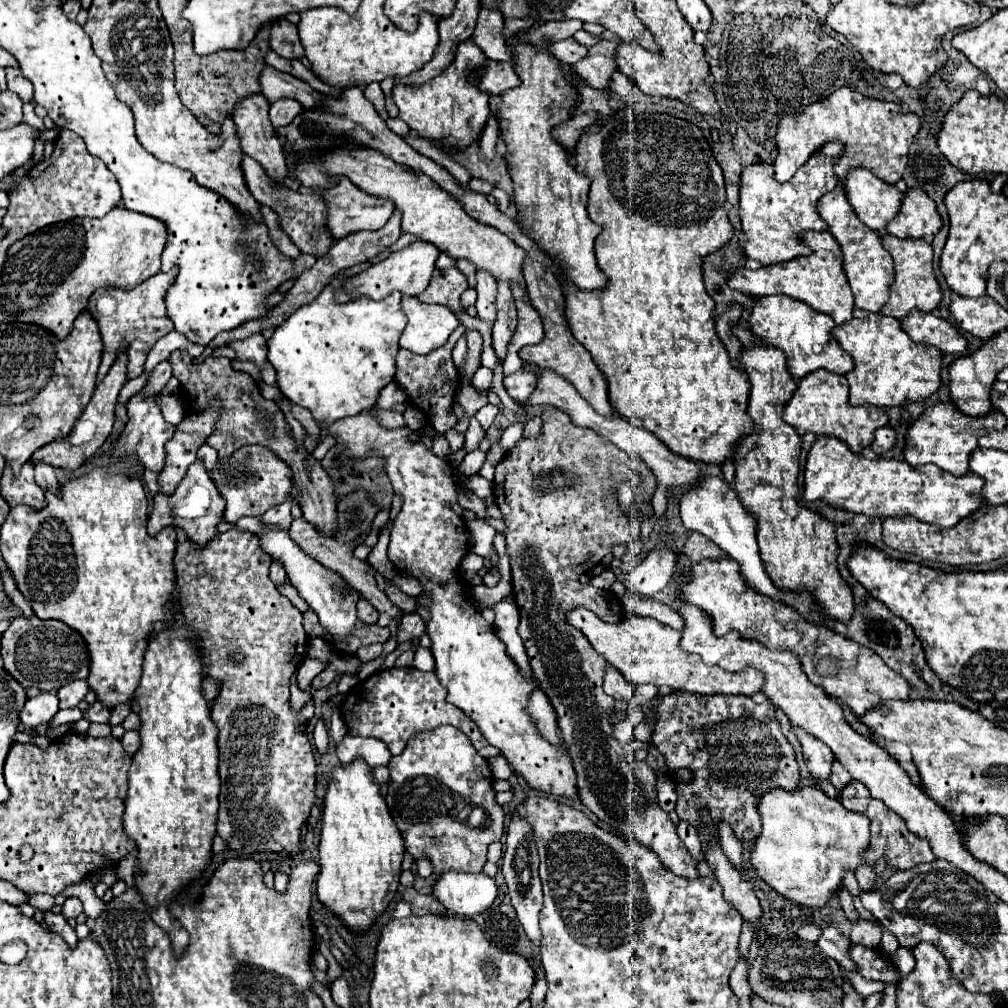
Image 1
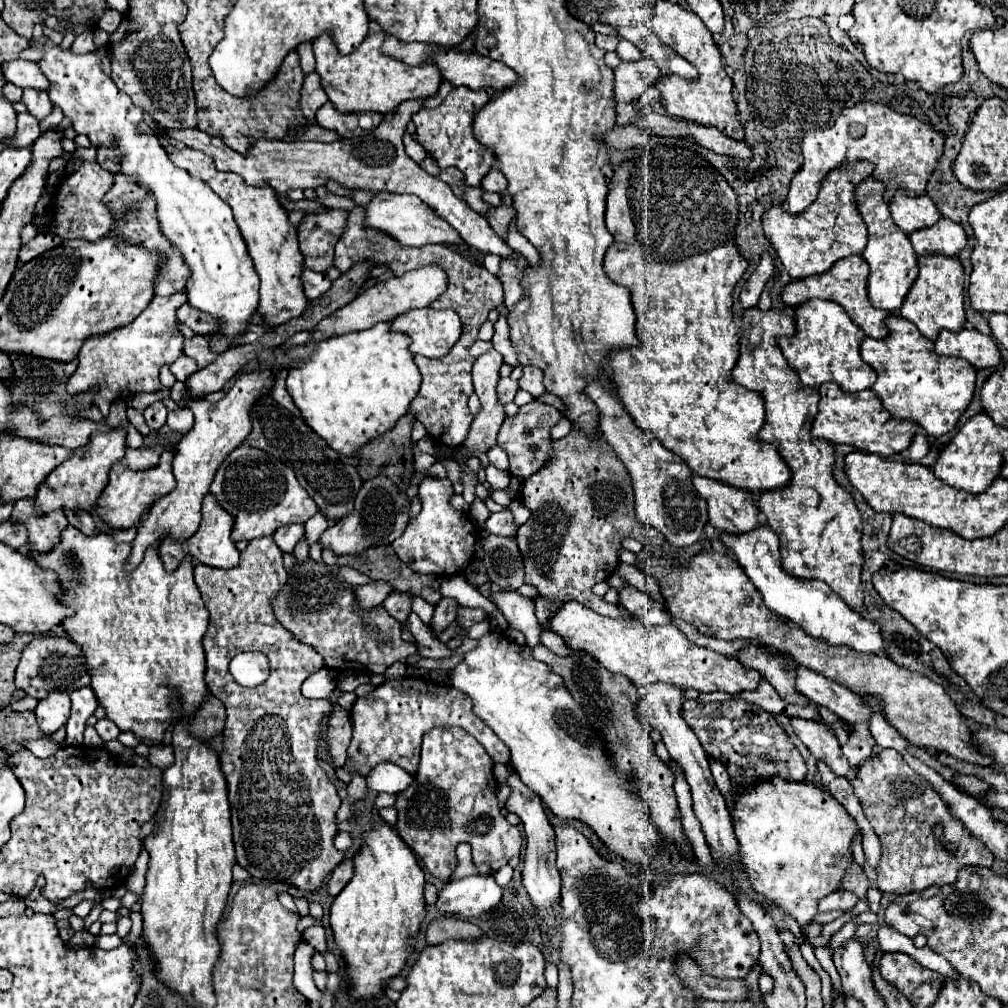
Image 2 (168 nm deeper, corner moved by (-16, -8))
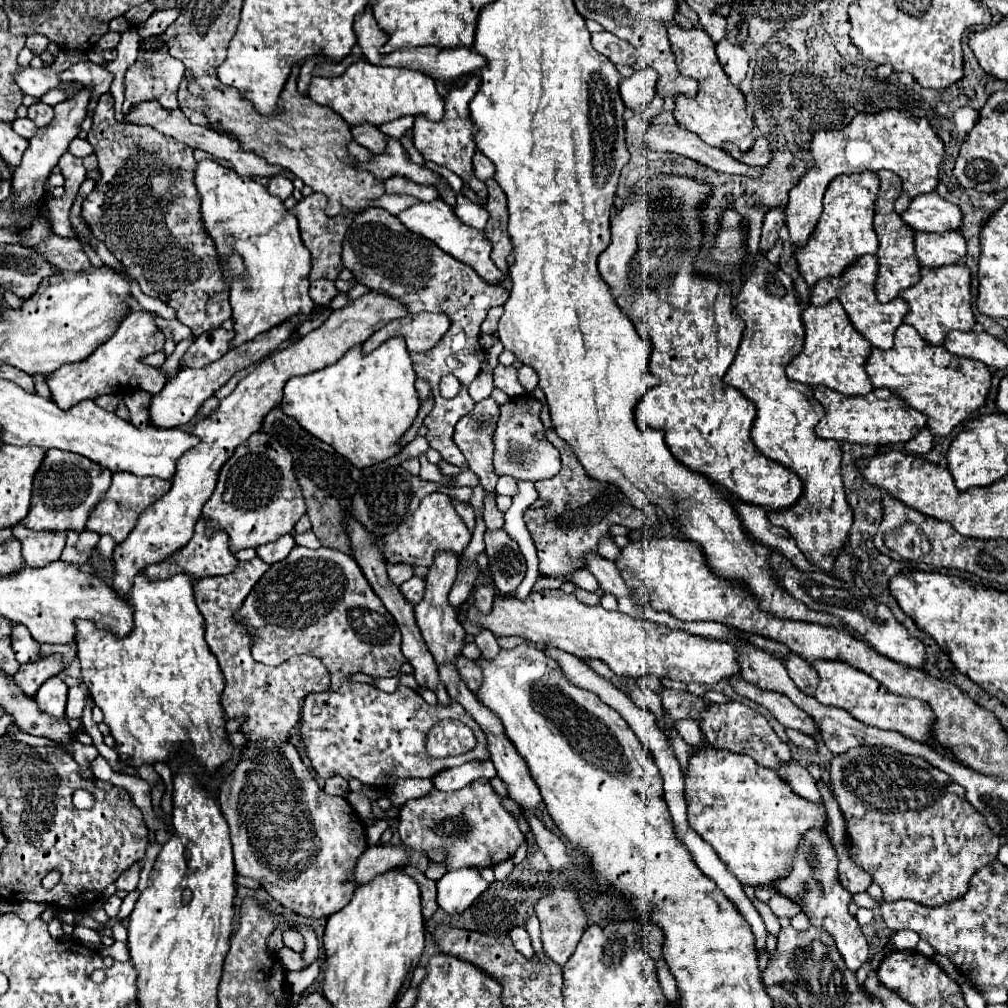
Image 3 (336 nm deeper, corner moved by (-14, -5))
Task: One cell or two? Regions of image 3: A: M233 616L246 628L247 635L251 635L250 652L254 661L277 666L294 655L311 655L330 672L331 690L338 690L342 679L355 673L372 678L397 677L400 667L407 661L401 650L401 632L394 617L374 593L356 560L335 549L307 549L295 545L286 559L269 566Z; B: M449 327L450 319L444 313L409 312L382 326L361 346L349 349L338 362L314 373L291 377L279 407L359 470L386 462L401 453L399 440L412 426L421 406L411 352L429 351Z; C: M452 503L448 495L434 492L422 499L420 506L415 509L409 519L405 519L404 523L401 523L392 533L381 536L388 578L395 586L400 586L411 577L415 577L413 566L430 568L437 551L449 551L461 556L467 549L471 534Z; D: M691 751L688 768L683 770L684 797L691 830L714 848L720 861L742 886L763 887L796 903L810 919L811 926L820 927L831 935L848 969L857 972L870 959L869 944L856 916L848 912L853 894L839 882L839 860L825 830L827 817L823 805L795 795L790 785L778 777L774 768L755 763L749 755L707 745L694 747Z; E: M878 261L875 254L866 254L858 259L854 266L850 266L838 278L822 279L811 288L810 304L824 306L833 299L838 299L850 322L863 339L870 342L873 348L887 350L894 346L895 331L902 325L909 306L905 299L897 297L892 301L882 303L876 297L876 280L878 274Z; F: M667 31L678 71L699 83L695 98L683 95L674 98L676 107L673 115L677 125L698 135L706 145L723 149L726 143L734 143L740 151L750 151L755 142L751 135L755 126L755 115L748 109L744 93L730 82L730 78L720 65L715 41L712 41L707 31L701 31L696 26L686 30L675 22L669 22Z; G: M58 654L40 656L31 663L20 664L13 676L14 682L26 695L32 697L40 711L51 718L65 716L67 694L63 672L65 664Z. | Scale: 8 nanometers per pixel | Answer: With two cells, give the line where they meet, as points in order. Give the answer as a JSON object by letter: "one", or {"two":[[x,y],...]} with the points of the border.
{"A":"one","B":{"two":[[361,346],[361,351],[367,354],[395,335],[404,340],[404,346],[410,352]]},"C":{"two":[[387,564],[408,562],[413,565]]},"D":{"two":[[824,828],[812,827],[801,838],[788,873],[777,878],[770,889]]},"E":"one","F":"one","G":{"two":[[62,674],[58,673],[50,676],[37,689],[33,698]]}}

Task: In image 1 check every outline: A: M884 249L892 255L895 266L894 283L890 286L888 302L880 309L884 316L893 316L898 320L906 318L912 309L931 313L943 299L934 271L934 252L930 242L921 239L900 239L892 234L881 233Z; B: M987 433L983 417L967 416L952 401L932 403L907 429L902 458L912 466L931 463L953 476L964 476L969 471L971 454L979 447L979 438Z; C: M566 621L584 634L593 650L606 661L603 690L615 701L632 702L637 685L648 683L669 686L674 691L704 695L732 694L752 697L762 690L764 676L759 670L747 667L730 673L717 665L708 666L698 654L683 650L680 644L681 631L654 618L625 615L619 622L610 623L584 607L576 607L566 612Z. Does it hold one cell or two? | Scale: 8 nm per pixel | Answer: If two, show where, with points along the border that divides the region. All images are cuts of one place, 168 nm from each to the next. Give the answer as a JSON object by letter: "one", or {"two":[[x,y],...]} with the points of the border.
{"A":"one","B":"one","C":{"two":[[607,665],[615,667],[630,681],[637,684]]}}

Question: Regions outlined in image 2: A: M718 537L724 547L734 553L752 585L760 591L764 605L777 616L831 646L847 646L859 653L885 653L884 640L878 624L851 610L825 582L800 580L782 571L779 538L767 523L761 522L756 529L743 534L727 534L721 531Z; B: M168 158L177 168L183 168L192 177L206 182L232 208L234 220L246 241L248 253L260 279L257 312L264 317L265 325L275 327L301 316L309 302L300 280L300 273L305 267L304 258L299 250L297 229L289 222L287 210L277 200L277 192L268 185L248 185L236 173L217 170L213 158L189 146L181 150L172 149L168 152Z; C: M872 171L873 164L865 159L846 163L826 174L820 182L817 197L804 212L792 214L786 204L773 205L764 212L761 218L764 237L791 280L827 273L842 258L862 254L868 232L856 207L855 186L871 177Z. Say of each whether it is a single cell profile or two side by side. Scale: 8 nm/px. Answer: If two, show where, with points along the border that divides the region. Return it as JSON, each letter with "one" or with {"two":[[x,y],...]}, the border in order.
{"A":"one","B":"one","C":"one"}

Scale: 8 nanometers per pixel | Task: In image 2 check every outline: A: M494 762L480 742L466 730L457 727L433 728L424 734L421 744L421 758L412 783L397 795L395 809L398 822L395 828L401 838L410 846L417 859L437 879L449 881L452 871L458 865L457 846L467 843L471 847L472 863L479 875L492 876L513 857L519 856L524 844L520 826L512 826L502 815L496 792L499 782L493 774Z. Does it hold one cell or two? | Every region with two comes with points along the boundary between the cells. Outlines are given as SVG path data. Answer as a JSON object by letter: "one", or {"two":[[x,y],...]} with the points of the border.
{"A":"one"}

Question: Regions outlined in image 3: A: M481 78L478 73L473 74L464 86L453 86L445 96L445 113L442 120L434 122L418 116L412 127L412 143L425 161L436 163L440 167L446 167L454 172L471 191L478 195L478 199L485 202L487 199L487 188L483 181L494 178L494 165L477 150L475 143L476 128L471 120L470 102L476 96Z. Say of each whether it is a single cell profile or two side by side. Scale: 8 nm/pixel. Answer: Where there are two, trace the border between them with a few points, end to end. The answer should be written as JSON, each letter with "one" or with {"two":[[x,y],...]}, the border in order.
{"A":{"two":[[477,150],[472,155],[472,167],[473,173],[482,182]]}}

